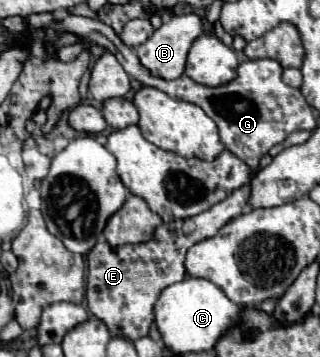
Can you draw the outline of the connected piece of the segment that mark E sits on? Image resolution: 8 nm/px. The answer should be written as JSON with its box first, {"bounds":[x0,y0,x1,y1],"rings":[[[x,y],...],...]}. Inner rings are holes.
{"bounds":[87,185,251,339],"rings":[[[243,185],[241,189],[233,191],[227,199],[223,199],[223,203],[217,203],[215,207],[211,207],[211,211],[203,211],[203,215],[195,215],[191,219],[185,221],[173,221],[173,223],[161,223],[153,235],[151,241],[147,243],[139,243],[139,245],[119,245],[119,247],[111,247],[107,241],[99,241],[87,255],[87,263],[89,263],[89,285],[87,285],[87,305],[89,311],[101,319],[107,329],[117,335],[117,337],[125,337],[125,339],[139,339],[145,337],[149,333],[149,327],[153,323],[153,305],[159,297],[159,293],[177,281],[185,279],[185,253],[191,245],[209,239],[213,235],[217,235],[217,231],[231,221],[233,217],[239,217],[247,207],[249,207],[249,197],[251,197],[251,185]]]}

